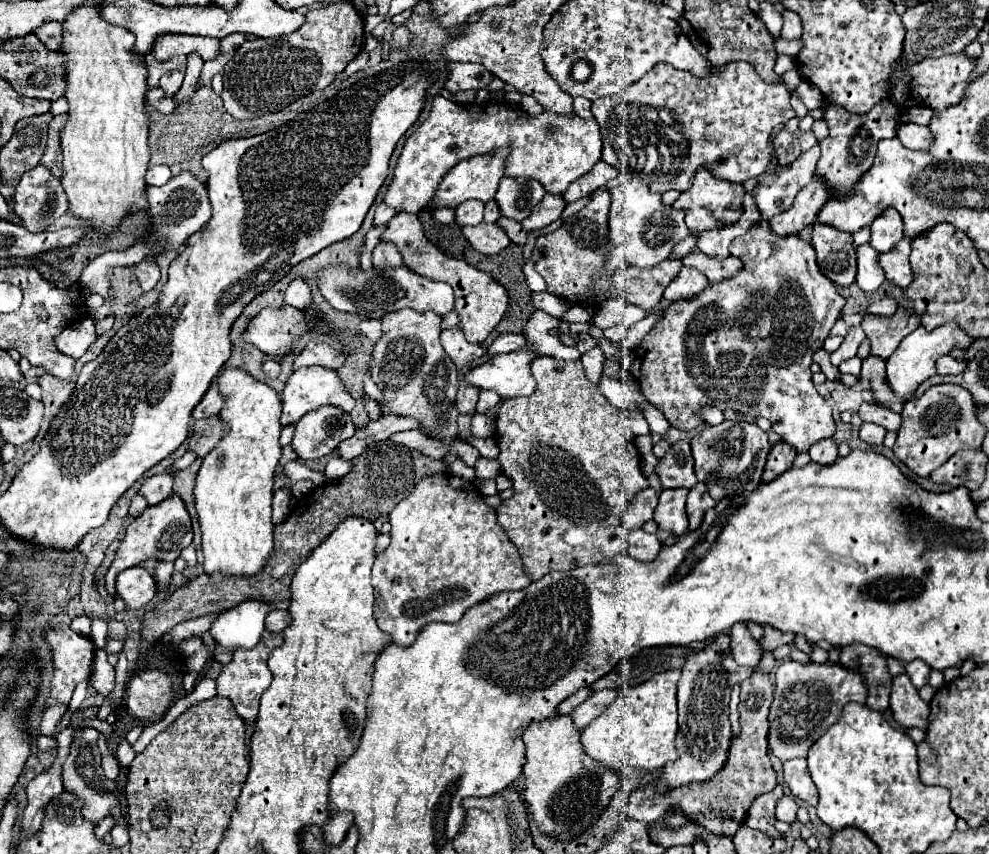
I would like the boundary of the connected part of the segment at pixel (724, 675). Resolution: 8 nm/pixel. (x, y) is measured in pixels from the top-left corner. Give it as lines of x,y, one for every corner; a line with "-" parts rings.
717,634
705,650
693,654
681,668
681,680
677,688
679,704
679,732
677,732
677,752
679,758
665,766
663,776
659,778
659,792
663,794
667,786
677,788
691,782
701,782
713,778
727,760
727,750
731,742
729,730
729,696
731,688
737,682
747,680
753,674
753,668
737,666
729,650
729,634

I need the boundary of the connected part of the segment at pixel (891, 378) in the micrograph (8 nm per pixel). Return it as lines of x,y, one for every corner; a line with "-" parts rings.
953,322
939,326
931,332
927,332
923,326
919,326
915,332
911,332
909,336
903,338
899,348
887,360
887,386
889,386
889,390
895,394
895,398
899,398
901,402
907,402
911,396
915,396
917,386
935,374
935,360
939,356
949,354
955,346
969,348
971,342
973,340

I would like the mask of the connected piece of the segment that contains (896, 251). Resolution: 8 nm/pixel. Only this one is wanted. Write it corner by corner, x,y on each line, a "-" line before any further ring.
903,238
893,246
893,250
879,254
879,264
885,270
885,278
901,288
907,288
909,282
913,280
911,266
909,266
909,254
911,254
911,240

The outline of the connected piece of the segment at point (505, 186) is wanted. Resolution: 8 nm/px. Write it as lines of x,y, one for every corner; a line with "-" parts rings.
503,178
499,182
495,202
501,208
501,214
511,220
525,220
533,206
541,202
545,196
545,188
537,180
529,178

